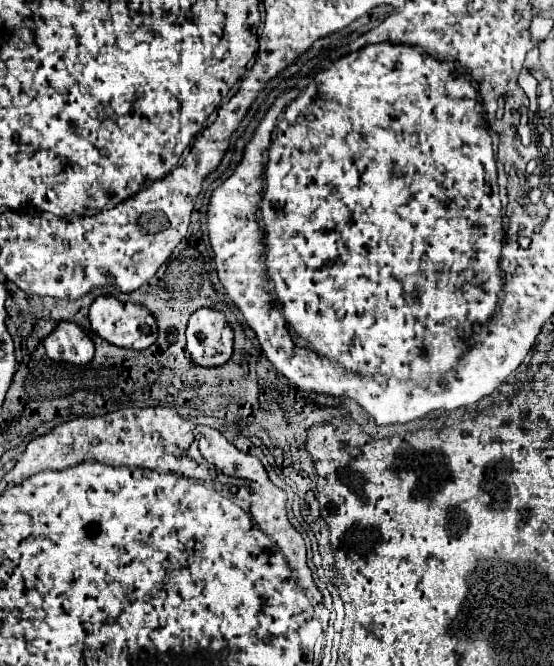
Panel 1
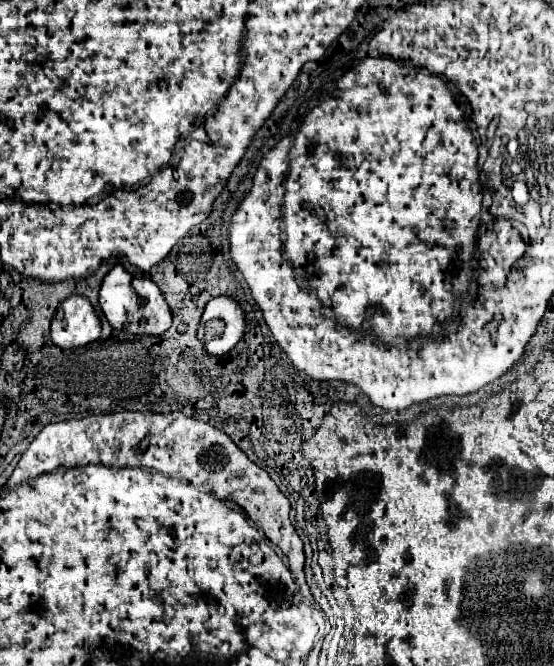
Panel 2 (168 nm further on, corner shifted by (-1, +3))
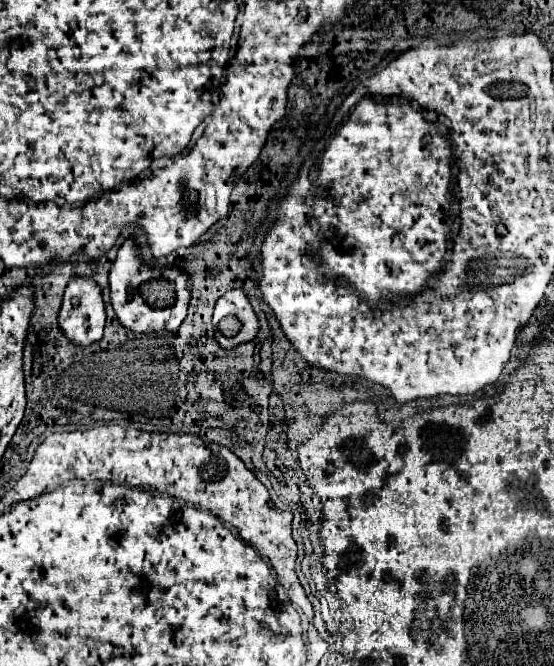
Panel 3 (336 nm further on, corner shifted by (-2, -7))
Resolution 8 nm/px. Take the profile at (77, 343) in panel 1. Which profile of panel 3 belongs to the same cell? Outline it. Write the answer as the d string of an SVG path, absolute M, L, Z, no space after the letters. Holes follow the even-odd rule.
M74 278L66 286L64 302L58 314L62 334L74 346L90 346L102 338L104 320L104 302L96 282Z

